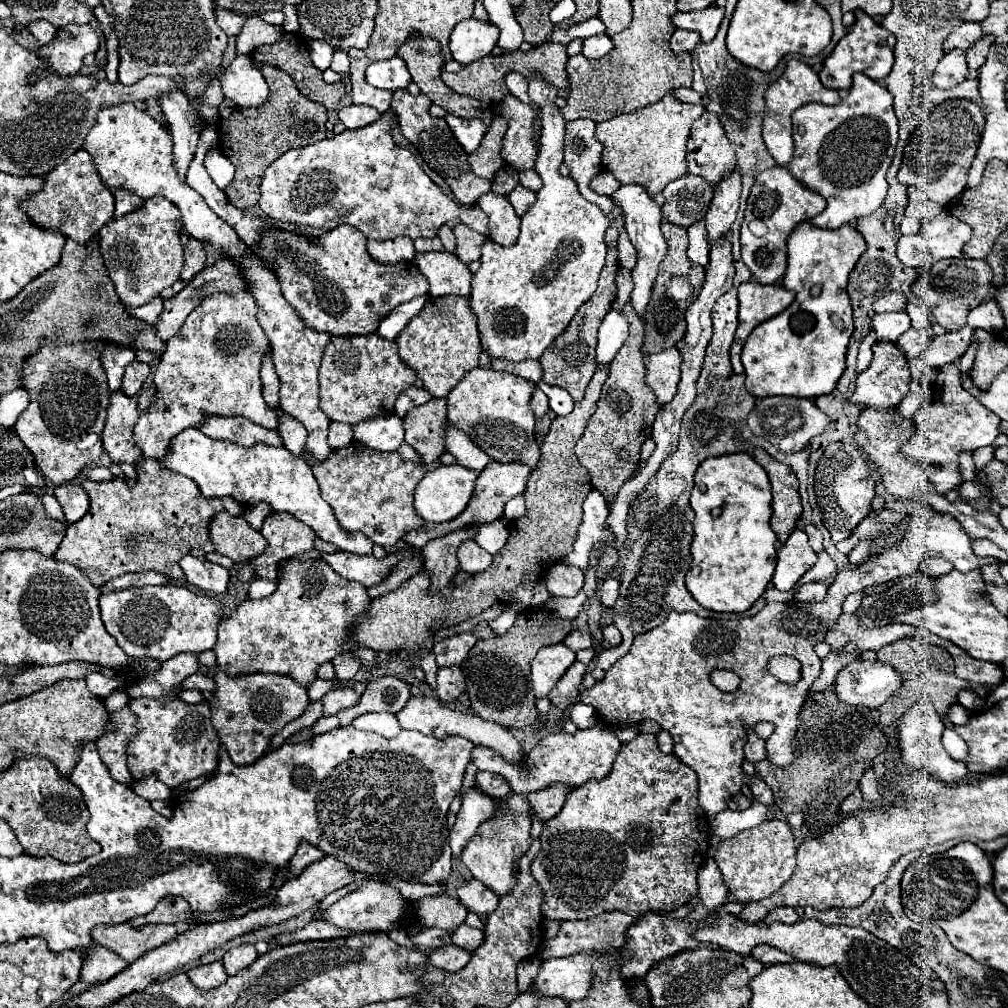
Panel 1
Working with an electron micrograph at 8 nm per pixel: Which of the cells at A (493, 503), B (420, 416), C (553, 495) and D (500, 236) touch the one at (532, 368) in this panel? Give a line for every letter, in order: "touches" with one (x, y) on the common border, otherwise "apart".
A: apart
B: apart
C: apart
D: apart

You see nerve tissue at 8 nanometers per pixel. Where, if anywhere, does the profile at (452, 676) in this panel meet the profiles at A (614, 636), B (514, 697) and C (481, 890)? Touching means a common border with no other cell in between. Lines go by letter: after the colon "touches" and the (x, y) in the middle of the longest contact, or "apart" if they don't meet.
A: apart
B: touches (463, 677)
C: apart

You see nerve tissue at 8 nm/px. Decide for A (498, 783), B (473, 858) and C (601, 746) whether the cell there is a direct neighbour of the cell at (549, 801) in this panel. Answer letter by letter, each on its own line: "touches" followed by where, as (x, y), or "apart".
A: apart
B: touches (528, 801)
C: touches (548, 787)

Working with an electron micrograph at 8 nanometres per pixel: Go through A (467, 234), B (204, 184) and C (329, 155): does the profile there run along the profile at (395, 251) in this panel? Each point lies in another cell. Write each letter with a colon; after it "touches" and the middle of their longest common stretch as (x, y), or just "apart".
A: apart
B: touches (380, 261)
C: touches (390, 238)

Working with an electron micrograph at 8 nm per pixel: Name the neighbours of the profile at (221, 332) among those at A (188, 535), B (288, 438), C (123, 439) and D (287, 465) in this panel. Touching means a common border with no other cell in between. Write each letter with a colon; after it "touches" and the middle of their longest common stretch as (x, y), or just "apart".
A: touches (150, 458)
B: touches (277, 420)
C: touches (134, 437)
D: touches (172, 439)

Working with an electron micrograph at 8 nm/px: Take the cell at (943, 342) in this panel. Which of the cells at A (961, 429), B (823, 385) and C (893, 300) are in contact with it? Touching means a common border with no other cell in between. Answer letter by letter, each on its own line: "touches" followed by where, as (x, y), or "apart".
A: touches (946, 364)
B: apart
C: apart

